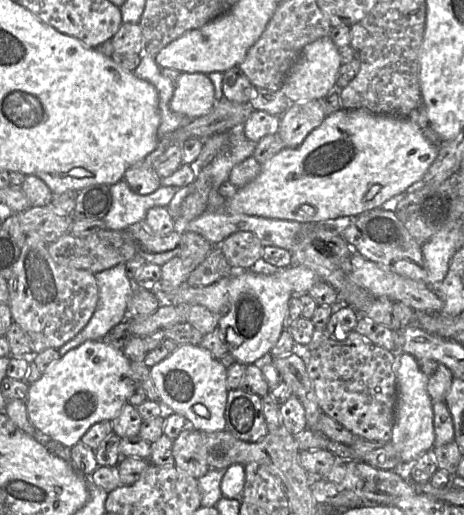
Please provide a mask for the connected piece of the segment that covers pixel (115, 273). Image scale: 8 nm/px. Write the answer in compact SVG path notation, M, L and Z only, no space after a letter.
M125 263L96 273L94 277L99 289L96 309L87 325L58 349L60 356L85 341L102 340L111 328L127 318L127 303L134 291L134 282L126 275Z

